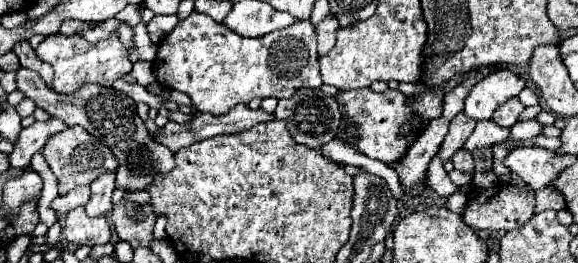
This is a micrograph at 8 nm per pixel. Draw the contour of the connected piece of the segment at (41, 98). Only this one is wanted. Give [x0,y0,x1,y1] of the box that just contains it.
[16,68,174,190]

